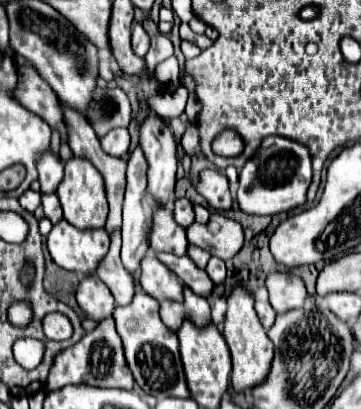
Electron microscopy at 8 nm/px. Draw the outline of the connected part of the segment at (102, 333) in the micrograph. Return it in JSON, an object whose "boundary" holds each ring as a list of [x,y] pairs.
{"boundary":[[[111,316],[105,318],[103,322],[99,322],[99,326],[93,332],[87,332],[77,344],[61,350],[55,356],[53,366],[49,370],[45,390],[55,392],[55,390],[61,390],[63,386],[69,386],[69,384],[87,384],[87,386],[97,386],[97,388],[133,390],[135,380],[133,380],[131,370],[125,362],[123,344],[121,344],[121,338],[115,330],[115,320]]]}

